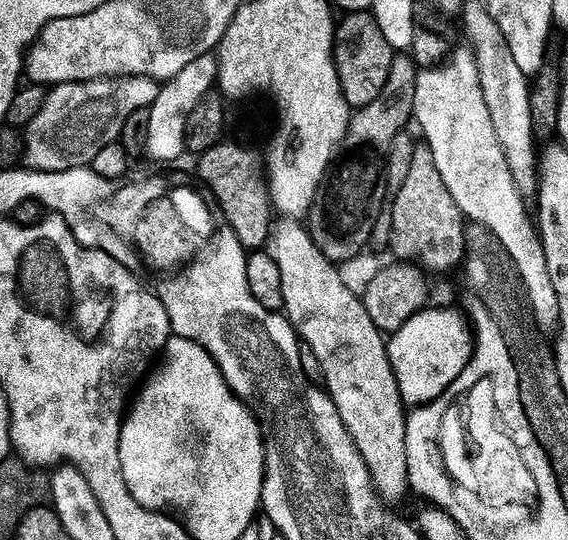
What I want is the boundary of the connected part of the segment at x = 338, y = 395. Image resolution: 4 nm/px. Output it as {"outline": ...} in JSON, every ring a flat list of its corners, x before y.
{"outline":[[281,220,272,227,267,249,273,255,275,264,279,264,279,280,283,280,283,313,297,332,298,339,309,346,319,360,322,370,323,389,339,412,339,420,343,420,343,428,351,436,359,456,363,456,363,464,367,464,367,472,377,489,382,502,393,504,410,489,407,472,406,445,404,428,407,407,399,396,399,384,395,384,395,372,391,368,389,348,382,330,372,323,362,299,349,291,347,283,334,263,319,252,319,248,311,240,308,229,293,220]]}

